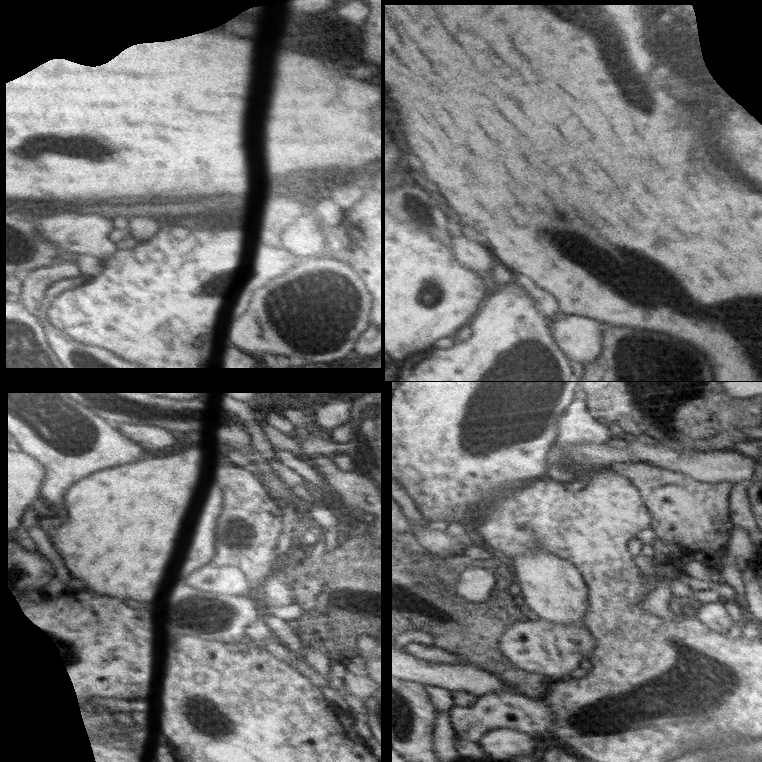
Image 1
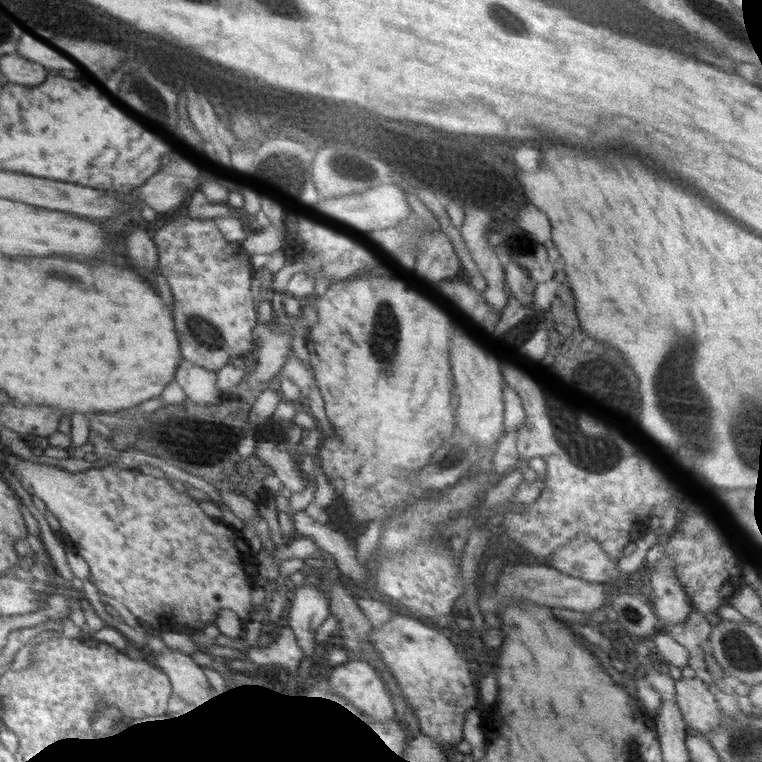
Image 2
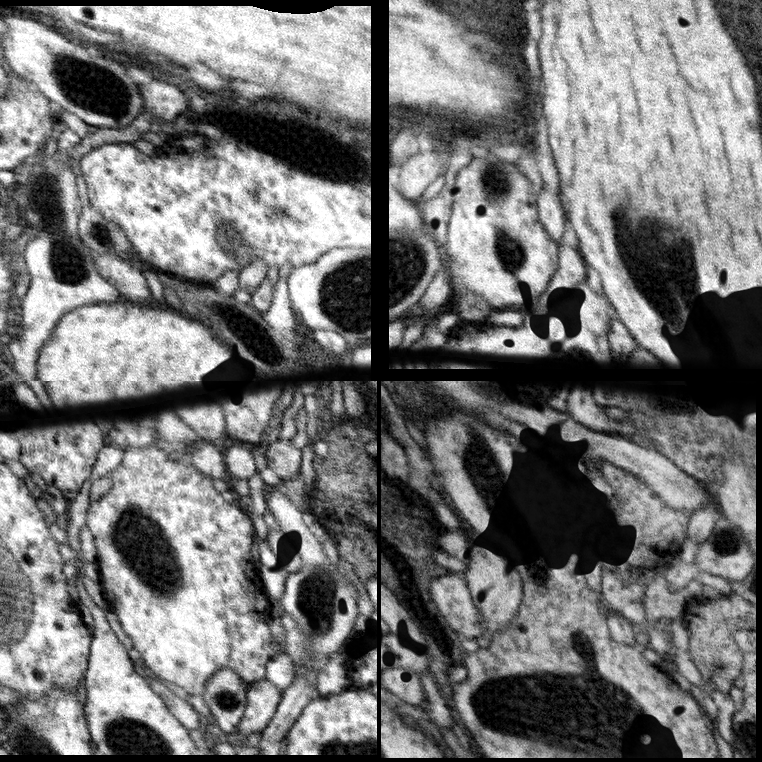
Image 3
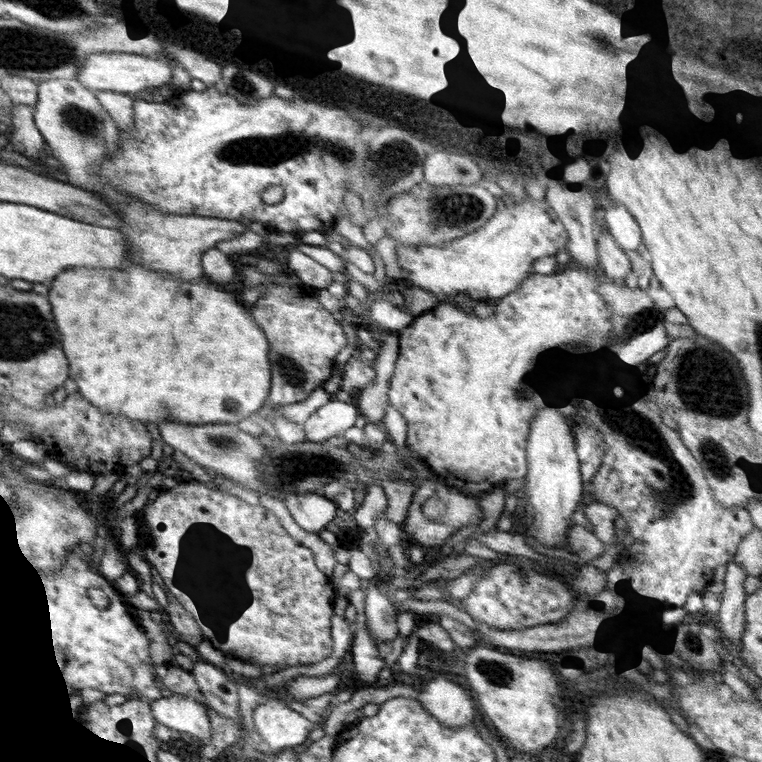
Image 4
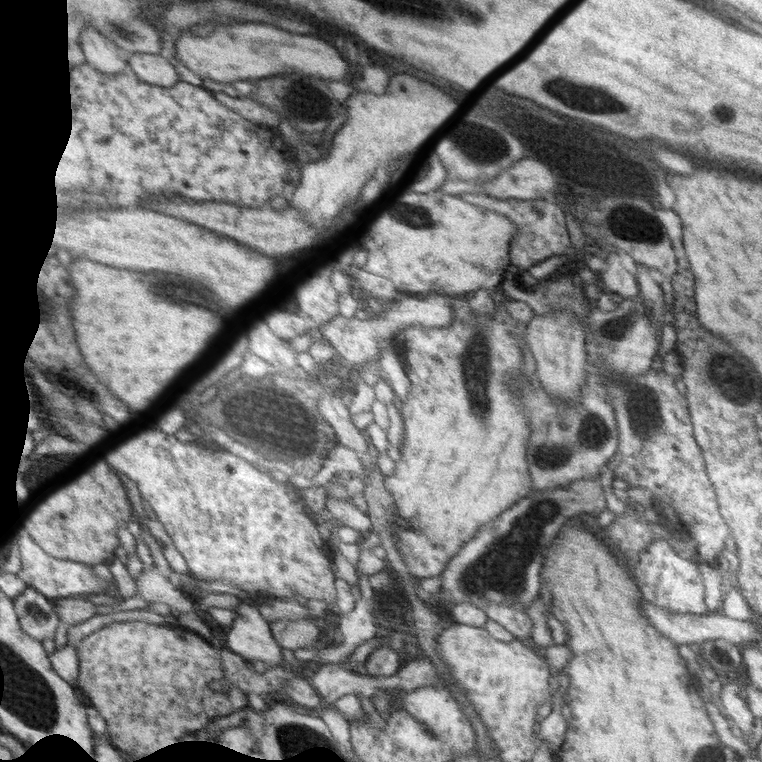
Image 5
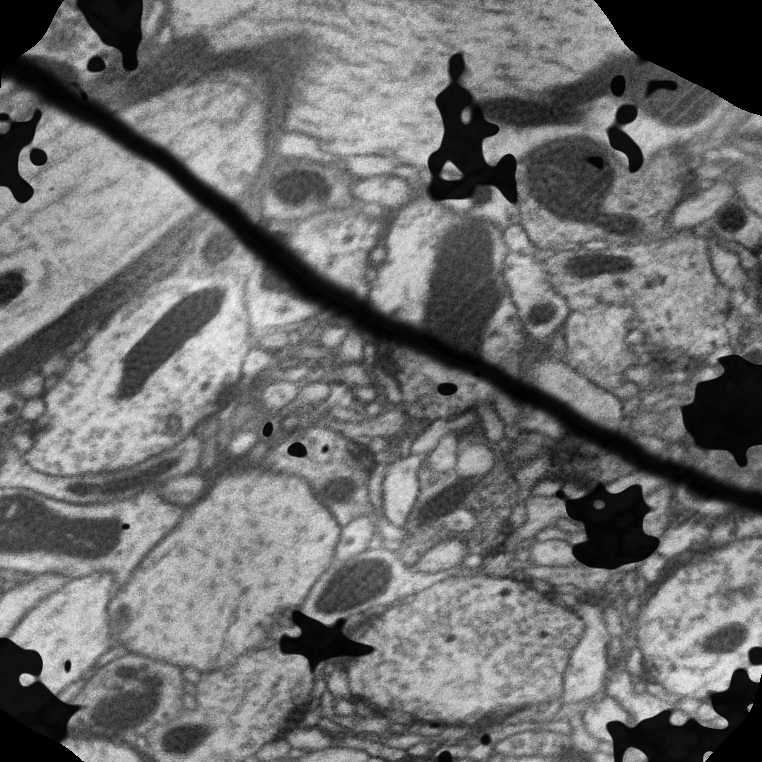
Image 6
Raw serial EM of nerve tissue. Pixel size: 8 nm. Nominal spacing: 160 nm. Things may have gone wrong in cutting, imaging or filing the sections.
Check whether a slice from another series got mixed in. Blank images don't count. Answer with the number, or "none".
none

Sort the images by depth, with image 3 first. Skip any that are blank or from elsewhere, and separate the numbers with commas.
3, 1, 6, 4, 2, 5

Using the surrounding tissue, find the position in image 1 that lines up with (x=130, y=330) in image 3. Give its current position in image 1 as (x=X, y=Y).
(x=151, y=469)

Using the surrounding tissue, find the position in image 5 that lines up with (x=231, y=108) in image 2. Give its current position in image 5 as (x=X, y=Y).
(x=389, y=96)

